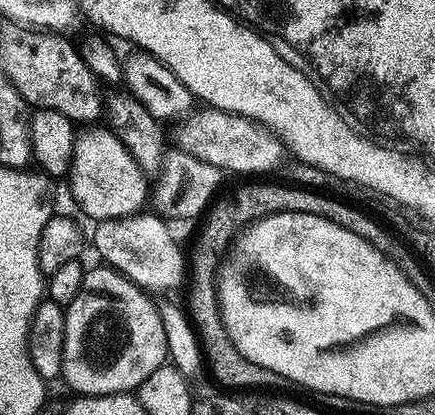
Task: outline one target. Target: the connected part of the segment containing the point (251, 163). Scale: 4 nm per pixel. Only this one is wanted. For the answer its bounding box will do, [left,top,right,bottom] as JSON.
[175,108,286,176]

